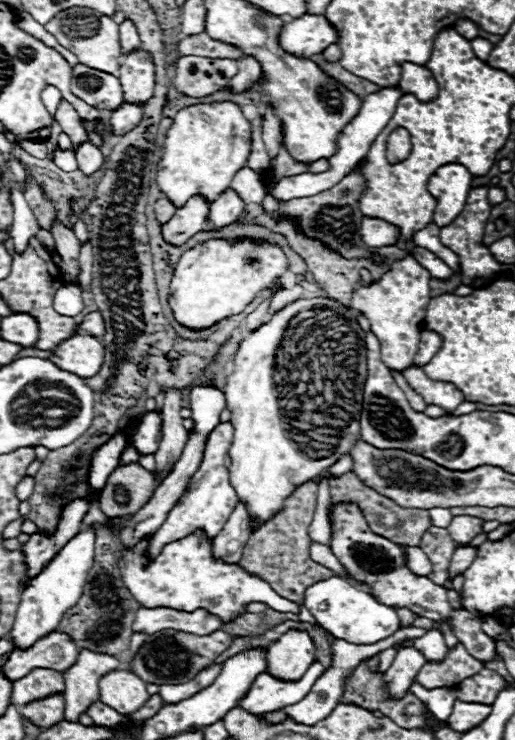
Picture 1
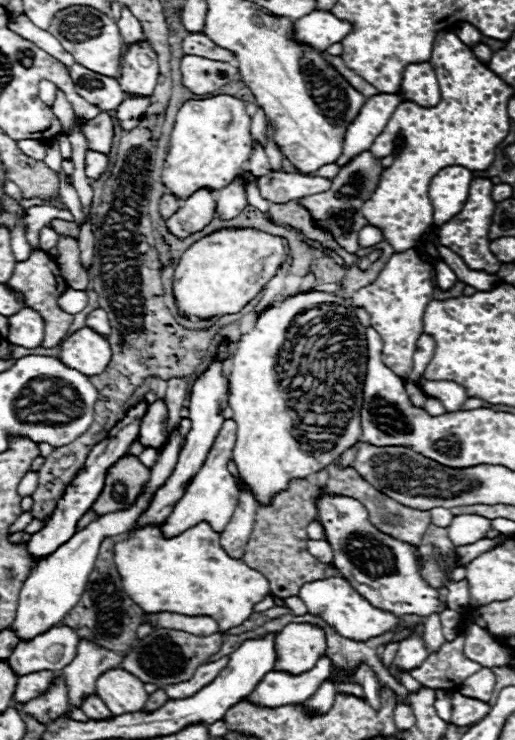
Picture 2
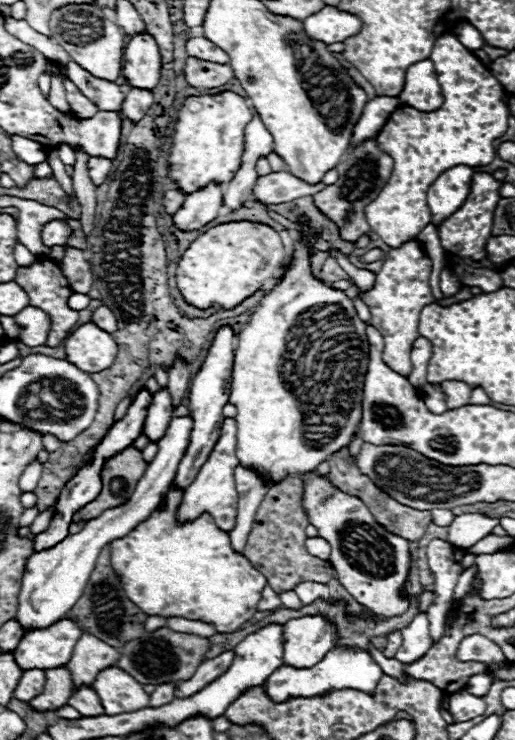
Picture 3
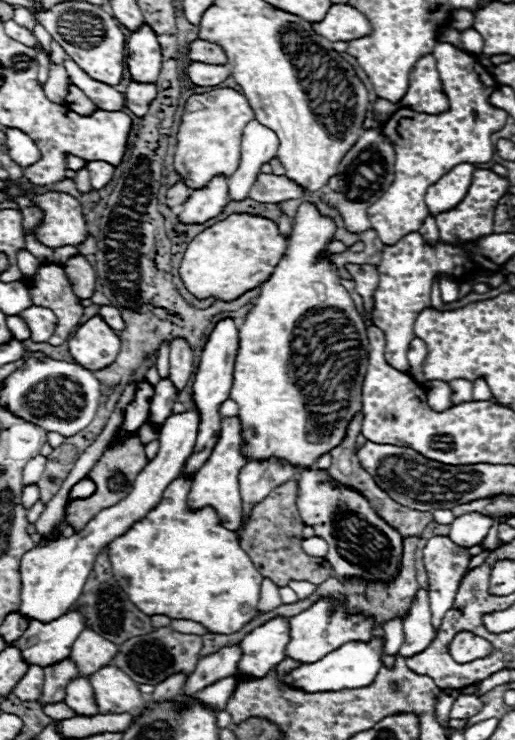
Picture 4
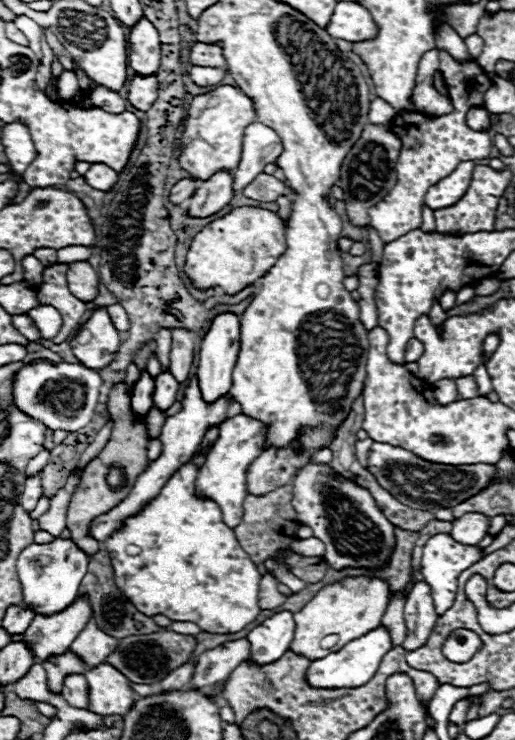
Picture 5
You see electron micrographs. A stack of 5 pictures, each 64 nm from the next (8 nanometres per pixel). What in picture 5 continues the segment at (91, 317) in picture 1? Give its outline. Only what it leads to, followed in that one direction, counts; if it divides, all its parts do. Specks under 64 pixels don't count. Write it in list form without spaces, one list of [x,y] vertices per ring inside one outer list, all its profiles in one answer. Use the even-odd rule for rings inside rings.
[[[112,304],[112,306],[108,306],[108,314],[110,314],[110,318],[112,318],[116,330],[122,332],[122,330],[128,330],[128,328],[130,328],[128,314],[126,314],[126,310],[124,310],[120,304]]]

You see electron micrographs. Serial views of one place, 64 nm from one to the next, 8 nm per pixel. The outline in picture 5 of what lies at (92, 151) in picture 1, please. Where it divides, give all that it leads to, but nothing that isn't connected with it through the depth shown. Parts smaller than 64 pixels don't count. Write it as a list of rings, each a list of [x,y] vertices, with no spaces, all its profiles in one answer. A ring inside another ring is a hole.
[[[92,164],[90,170],[84,174],[84,178],[92,188],[104,190],[104,192],[112,190],[112,186],[118,182],[118,174],[104,164]]]

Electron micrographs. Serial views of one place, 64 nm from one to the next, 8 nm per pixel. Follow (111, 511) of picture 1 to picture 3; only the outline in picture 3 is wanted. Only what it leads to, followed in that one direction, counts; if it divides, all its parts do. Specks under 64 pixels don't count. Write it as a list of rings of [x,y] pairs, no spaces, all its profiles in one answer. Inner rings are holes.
[[[128,446],[128,450],[122,450],[120,454],[108,458],[100,470],[100,494],[94,498],[94,502],[88,502],[88,506],[80,508],[72,516],[72,522],[96,518],[98,514],[102,514],[102,510],[124,504],[132,496],[136,482],[144,474],[146,466],[148,464],[144,462],[142,452],[134,446]]]

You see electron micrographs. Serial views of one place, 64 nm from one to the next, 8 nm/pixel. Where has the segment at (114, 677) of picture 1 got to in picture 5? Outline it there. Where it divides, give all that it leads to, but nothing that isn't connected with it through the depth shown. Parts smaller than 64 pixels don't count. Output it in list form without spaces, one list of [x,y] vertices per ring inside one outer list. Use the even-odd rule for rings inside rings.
[[[100,664],[84,672],[88,682],[88,710],[96,714],[124,716],[136,696],[130,690],[130,680],[110,664]]]

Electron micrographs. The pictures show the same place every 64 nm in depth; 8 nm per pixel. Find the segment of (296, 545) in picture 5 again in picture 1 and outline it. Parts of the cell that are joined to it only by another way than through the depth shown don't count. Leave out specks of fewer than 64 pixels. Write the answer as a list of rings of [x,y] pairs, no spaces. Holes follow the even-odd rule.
[[[312,542],[312,546],[310,546],[310,558],[312,558],[314,562],[318,562],[318,564],[322,564],[322,566],[330,568],[330,570],[334,570],[334,572],[336,572],[336,574],[340,574],[340,576],[348,576],[348,574],[346,574],[346,570],[340,566],[338,558],[332,554],[330,546],[326,546],[326,544]]]

